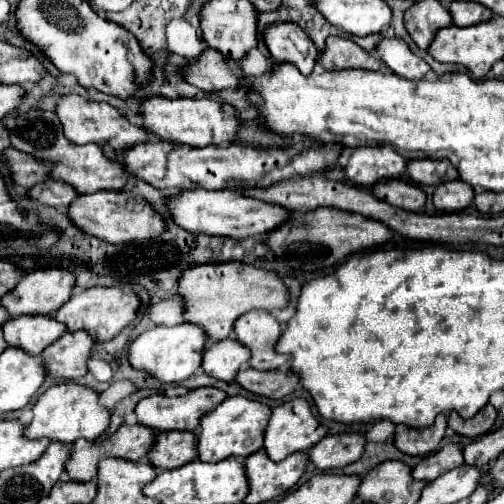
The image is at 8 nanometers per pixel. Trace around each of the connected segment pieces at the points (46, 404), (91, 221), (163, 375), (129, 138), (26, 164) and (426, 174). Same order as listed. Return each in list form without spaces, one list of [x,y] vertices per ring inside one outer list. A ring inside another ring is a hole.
[[[75,381],[57,383],[49,387],[43,395],[37,397],[33,405],[33,421],[25,427],[27,439],[49,439],[59,443],[73,443],[83,437],[87,441],[95,441],[109,427],[111,413],[99,405],[99,395],[89,387],[77,385]]]
[[[101,191],[93,195],[81,195],[77,197],[75,205],[69,207],[69,217],[73,223],[79,225],[89,235],[95,235],[107,243],[131,243],[131,241],[145,241],[145,239],[157,239],[165,231],[165,219],[159,211],[155,211],[143,197],[133,193],[113,193],[113,191]]]
[[[183,323],[175,327],[153,327],[143,331],[135,341],[129,345],[129,365],[137,371],[145,371],[147,375],[155,377],[161,383],[181,383],[201,367],[201,353],[203,353],[205,333],[201,327]]]
[[[65,95],[59,99],[59,107],[57,107],[61,125],[65,129],[65,135],[79,145],[85,143],[95,143],[99,147],[105,147],[111,143],[111,149],[121,153],[123,149],[135,147],[139,143],[147,143],[149,141],[149,131],[141,125],[131,123],[127,117],[123,117],[115,107],[111,107],[109,103],[97,103],[97,101],[89,101],[85,97],[79,95]]]
[[[9,147],[5,149],[5,159],[9,163],[9,169],[13,173],[13,179],[17,185],[21,187],[33,187],[37,183],[43,183],[43,181],[51,181],[51,169],[53,169],[53,163],[47,163],[47,161],[41,161],[29,153],[23,153],[15,147]]]
[[[415,159],[409,161],[407,175],[419,185],[441,185],[445,181],[459,179],[457,167],[449,159]]]

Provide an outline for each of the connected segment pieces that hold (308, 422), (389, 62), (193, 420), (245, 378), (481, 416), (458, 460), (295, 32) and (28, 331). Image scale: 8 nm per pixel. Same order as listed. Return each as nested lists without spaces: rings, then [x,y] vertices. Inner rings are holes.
[[[293,399],[289,403],[283,403],[283,405],[273,409],[269,423],[265,427],[265,433],[263,433],[263,449],[271,461],[281,461],[291,453],[311,449],[325,435],[327,435],[327,427],[317,423],[317,419],[311,415],[307,401],[305,399]]]
[[[383,39],[379,41],[375,51],[381,57],[381,61],[403,79],[419,81],[431,71],[431,67],[421,57],[411,53],[409,45],[403,39]]]
[[[199,387],[179,397],[151,395],[135,405],[137,423],[157,431],[197,431],[197,421],[203,413],[223,401],[225,393],[215,387]]]
[[[251,367],[241,369],[237,373],[237,379],[235,381],[243,389],[247,389],[251,393],[257,393],[261,397],[267,397],[267,399],[283,399],[297,385],[297,377],[293,377],[293,373],[289,373],[289,371],[261,373],[261,371],[255,371]]]
[[[485,405],[483,409],[479,409],[479,413],[471,419],[463,419],[459,417],[457,413],[451,413],[449,415],[449,427],[457,433],[457,435],[463,435],[463,437],[481,437],[485,435],[493,423],[495,423],[495,417],[497,417],[497,411],[493,405]]]
[[[449,443],[443,449],[439,449],[437,453],[425,457],[411,471],[411,475],[417,481],[433,481],[439,475],[443,475],[443,473],[447,473],[447,471],[451,471],[451,469],[455,469],[459,465],[463,465],[463,453],[455,443]]]
[[[295,23],[269,25],[263,35],[275,63],[291,63],[303,75],[309,75],[313,71],[317,47],[299,25]]]
[[[47,315],[41,317],[15,317],[5,321],[5,343],[19,347],[29,355],[39,355],[47,345],[61,337],[65,329]]]

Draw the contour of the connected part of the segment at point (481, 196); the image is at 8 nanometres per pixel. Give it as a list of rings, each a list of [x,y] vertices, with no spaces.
[[[483,191],[483,193],[477,193],[475,195],[475,205],[477,205],[477,211],[479,213],[485,213],[485,215],[491,215],[495,213],[495,193],[489,193],[489,191]]]

